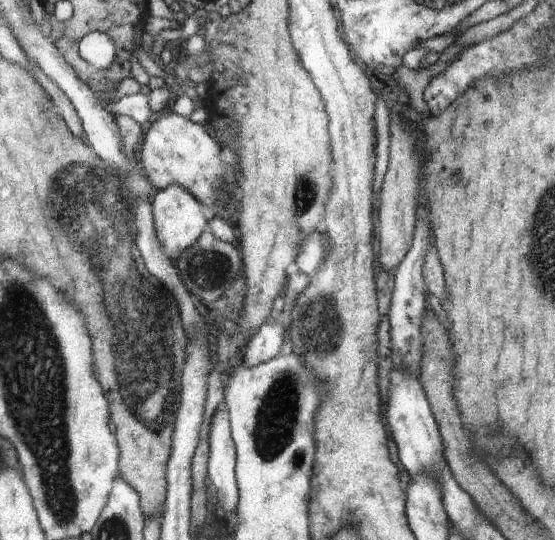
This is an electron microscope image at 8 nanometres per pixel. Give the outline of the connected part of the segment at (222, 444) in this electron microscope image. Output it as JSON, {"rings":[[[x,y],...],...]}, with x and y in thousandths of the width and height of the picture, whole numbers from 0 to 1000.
{"rings":[[[400,743],[380,774],[377,793],[377,859],[378,896],[391,907],[396,952],[427,948],[431,907],[423,883],[425,831],[416,809],[407,752]]]}

